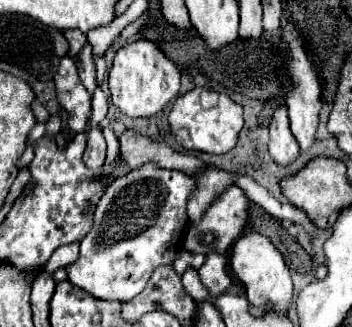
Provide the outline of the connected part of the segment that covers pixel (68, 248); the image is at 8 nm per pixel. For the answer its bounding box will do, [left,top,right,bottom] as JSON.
[44,243,80,275]

